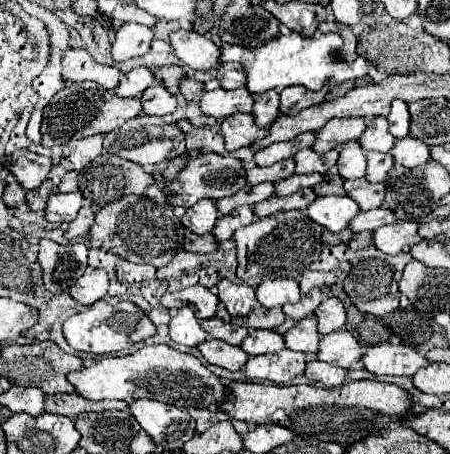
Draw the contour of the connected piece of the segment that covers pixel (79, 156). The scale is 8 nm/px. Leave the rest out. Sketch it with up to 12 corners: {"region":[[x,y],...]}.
{"region":[[103,135],[63,145],[61,165],[81,175],[105,153]]}

